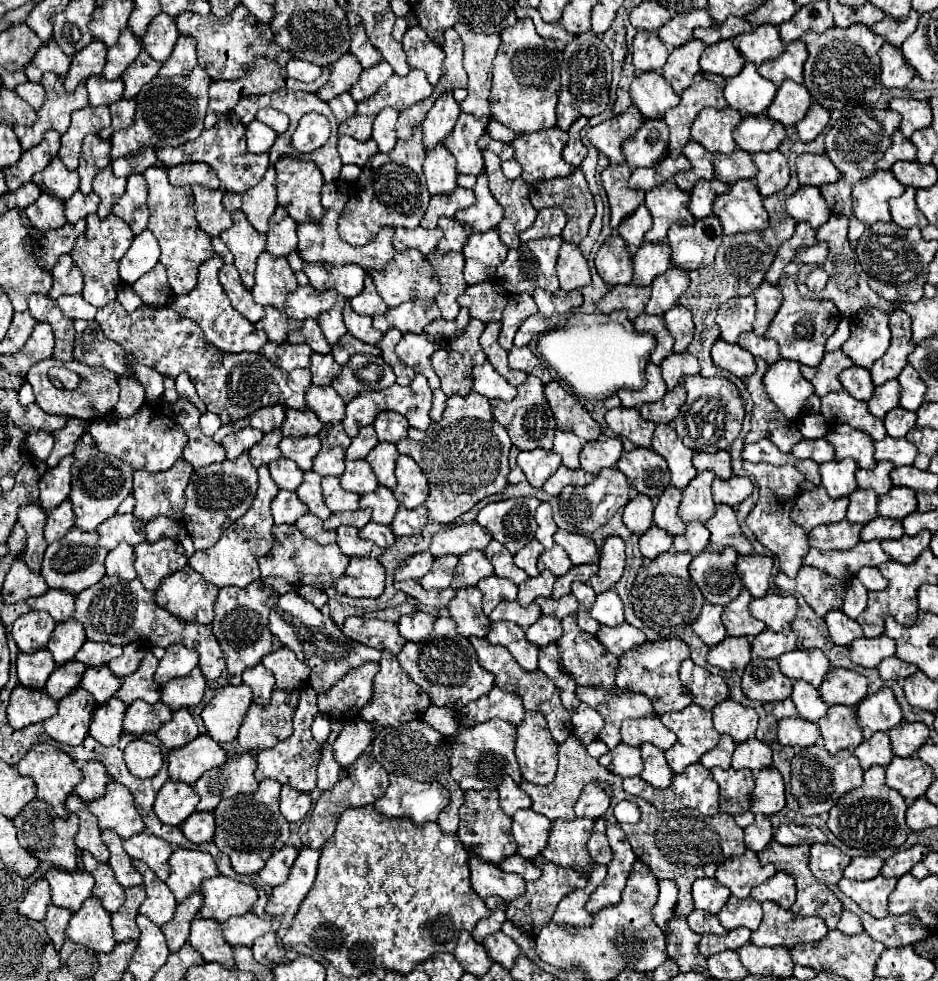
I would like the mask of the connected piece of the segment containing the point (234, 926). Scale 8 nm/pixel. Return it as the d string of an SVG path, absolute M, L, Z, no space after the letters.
M244 913L240 917L230 917L228 921L222 923L222 935L226 943L234 945L244 945L252 947L254 939L268 933L268 931L278 931L280 923L278 919L260 919L256 913Z

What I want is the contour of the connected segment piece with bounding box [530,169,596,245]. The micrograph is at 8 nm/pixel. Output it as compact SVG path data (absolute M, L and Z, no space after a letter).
M574 169L568 177L556 177L556 179L548 179L548 181L538 181L538 183L530 183L530 201L534 205L534 209L544 209L544 207L560 207L566 211L566 227L562 233L564 241L572 241L574 245L578 245L590 229L592 217L596 213L594 209L594 197L588 189L588 183L584 179L584 173L580 169Z

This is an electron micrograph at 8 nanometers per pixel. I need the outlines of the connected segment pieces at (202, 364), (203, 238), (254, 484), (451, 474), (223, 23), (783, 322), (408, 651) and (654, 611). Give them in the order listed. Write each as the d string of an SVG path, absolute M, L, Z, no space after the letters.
M112 301L98 309L96 323L108 339L122 345L122 349L134 355L138 363L154 367L158 373L170 377L178 377L178 373L186 371L208 411L216 413L222 423L234 423L260 407L276 403L292 409L306 407L304 393L312 385L310 369L278 369L262 353L228 355L206 341L196 321L176 315L170 307L154 309L144 305L136 309L136 313L126 313L120 305L116 305L116 301Z
M148 167L144 171L148 183L148 209L150 209L150 223L148 229L160 243L162 255L160 263L168 271L168 285L176 295L186 295L196 287L196 267L214 255L210 237L198 227L196 221L192 189L174 187L168 183L168 169L166 167Z
M244 451L236 461L222 461L200 467L192 473L188 487L186 487L186 507L182 523L188 529L196 551L214 547L224 533L236 519L240 519L252 505L252 497L258 489L258 475L256 469L250 465L248 453Z
M470 391L466 397L448 397L442 419L436 423L432 435L424 441L402 439L396 447L400 453L410 455L428 477L430 497L426 499L426 507L438 523L452 523L478 501L504 491L508 485L508 451L512 441L508 431L492 417L490 401L476 391Z
M238 5L230 15L226 17L216 17L216 15L198 15L198 13L180 13L176 17L176 25L178 31L182 35L194 37L198 43L198 65L202 69L208 71L208 75L212 77L212 81L232 81L238 77L244 77L244 73L248 73L248 69L252 69L254 59L264 55L264 57L272 57L272 61L276 61L278 65L286 65L294 55L292 53L284 53L272 37L272 31L266 23L256 21L256 17L252 17L252 13L244 7Z
M817 242L812 247L799 249L794 261L788 267L784 267L784 273L778 281L778 285L782 289L782 295L784 295L784 301L782 301L780 311L770 321L770 325L764 333L764 337L778 341L780 357L798 361L798 363L808 365L808 367L816 367L822 361L824 343L836 331L836 327L840 323L840 313L836 313L836 305L832 305L832 301L812 301L812 299L800 297L800 293L796 289L796 273L798 273L798 267L805 263L823 265L827 256L828 244Z
M438 617L432 633L420 643L406 643L396 655L400 667L408 677L428 693L432 705L460 711L470 701L486 695L494 687L494 677L484 673L476 661L476 651L470 641L456 633L456 623L450 617Z
M678 551L660 553L656 559L640 567L630 591L636 617L666 639L680 637L682 631L690 629L692 621L700 615L700 609L704 605L704 597L698 585L688 575L690 561L692 561L690 553L678 553Z

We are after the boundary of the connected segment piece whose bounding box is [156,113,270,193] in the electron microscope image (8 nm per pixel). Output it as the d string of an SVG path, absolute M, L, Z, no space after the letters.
M234 113L222 115L220 121L216 121L212 129L204 129L198 139L188 141L178 147L164 147L164 149L158 149L156 153L158 153L158 159L166 167L174 167L174 165L188 163L188 161L208 163L216 171L218 179L222 181L222 189L234 189L236 193L242 193L244 189L252 189L252 185L256 185L256 181L264 177L270 165L268 153L250 153L246 149L246 127L240 125L240 121L236 121Z

